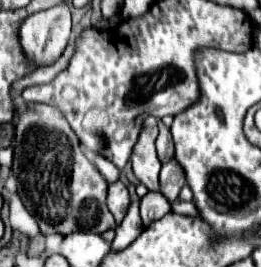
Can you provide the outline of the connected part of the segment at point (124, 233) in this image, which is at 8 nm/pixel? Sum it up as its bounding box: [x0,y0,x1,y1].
[111,201,143,249]

